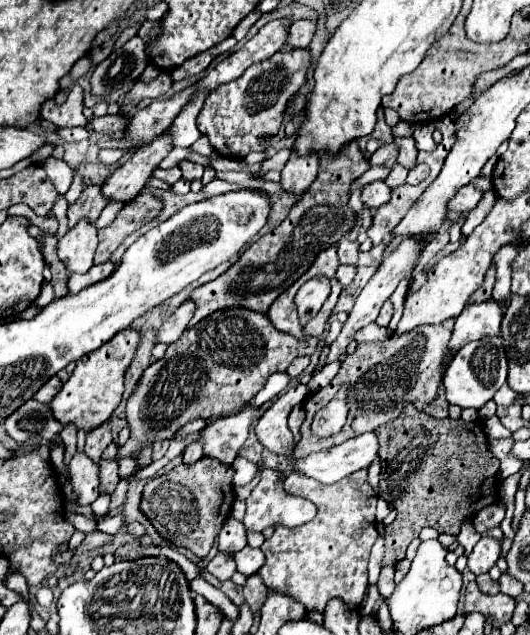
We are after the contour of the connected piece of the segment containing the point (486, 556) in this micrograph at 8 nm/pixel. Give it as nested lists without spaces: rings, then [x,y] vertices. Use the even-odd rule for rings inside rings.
[[[486,535],[486,537],[482,537],[476,543],[476,547],[472,549],[472,553],[468,555],[468,569],[474,575],[488,573],[490,567],[496,565],[498,557],[500,557],[500,541]]]

